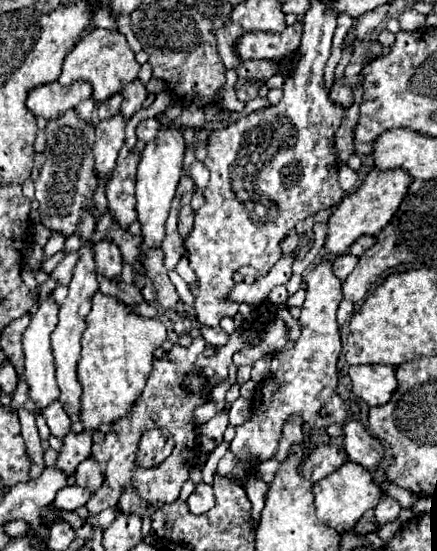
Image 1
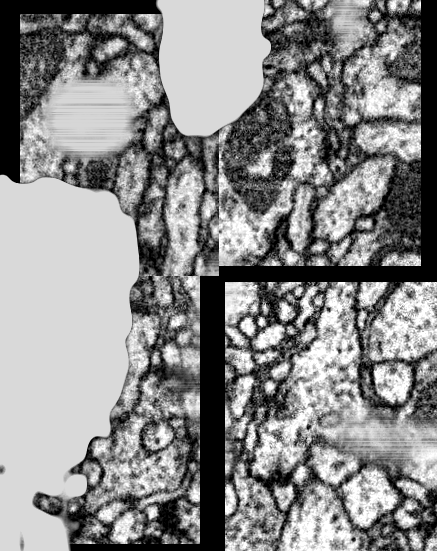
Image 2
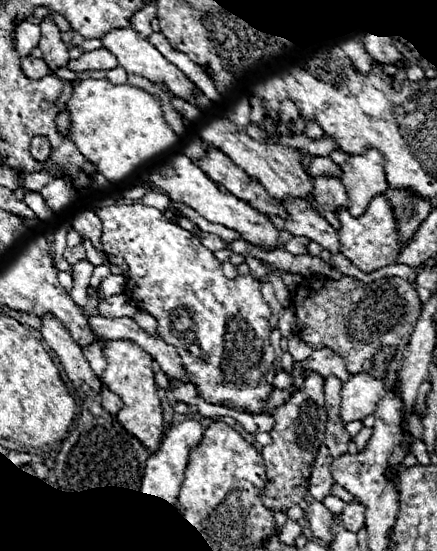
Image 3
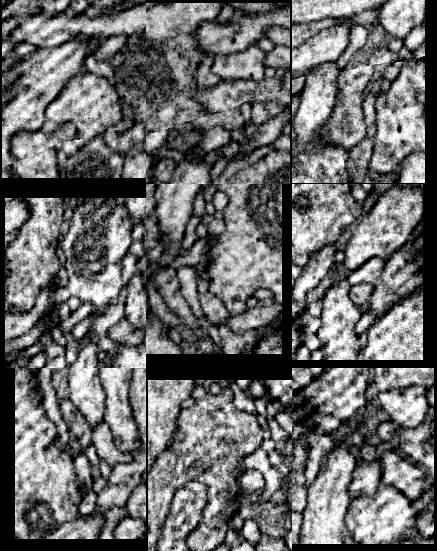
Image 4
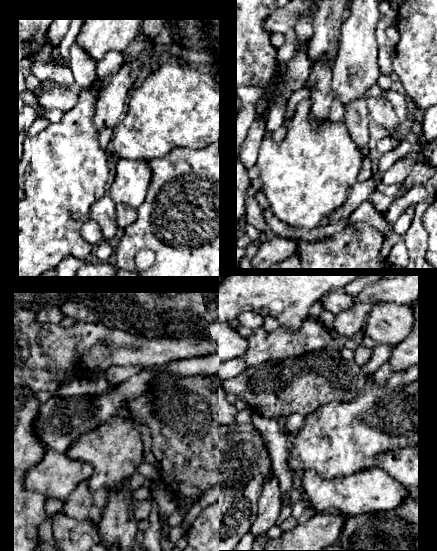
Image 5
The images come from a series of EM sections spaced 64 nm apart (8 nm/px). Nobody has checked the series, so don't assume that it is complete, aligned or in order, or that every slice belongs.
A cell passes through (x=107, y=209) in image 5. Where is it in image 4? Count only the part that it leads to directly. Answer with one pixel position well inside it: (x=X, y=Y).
(x=397, y=473)

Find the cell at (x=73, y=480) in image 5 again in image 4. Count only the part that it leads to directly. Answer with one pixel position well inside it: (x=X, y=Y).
(x=33, y=147)

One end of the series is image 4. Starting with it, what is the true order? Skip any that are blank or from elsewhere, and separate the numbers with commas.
4, 1, 2, 3, 5

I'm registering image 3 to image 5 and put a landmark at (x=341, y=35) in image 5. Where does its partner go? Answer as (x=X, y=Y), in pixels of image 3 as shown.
(x=204, y=173)

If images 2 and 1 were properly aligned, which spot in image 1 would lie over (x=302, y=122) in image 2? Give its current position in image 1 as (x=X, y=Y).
(x=310, y=136)

